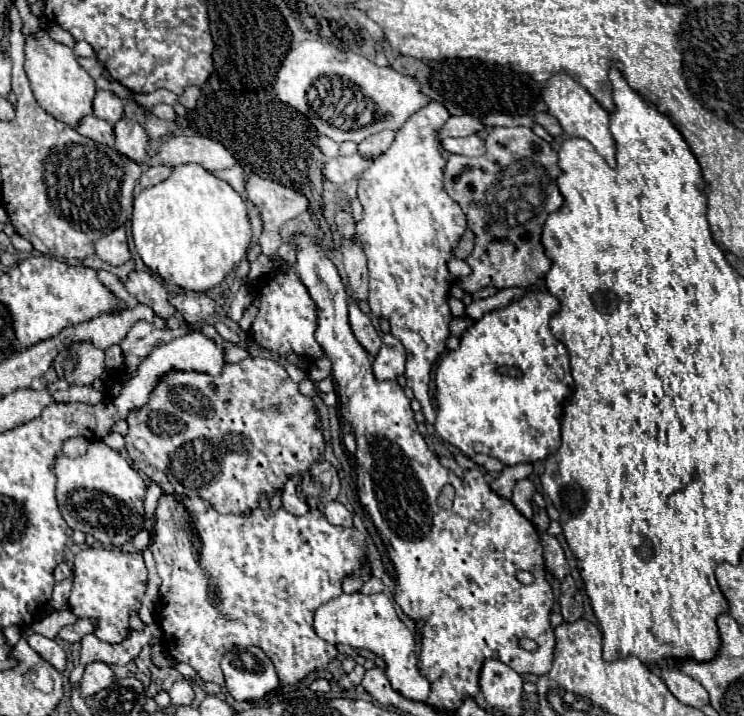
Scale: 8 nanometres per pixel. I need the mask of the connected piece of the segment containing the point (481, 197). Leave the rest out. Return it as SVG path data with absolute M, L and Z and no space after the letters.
M492 127L486 131L486 153L482 157L462 157L450 155L444 167L444 191L462 207L468 227L472 229L476 241L474 251L466 259L472 273L458 279L458 287L466 293L476 293L484 287L532 287L546 271L550 269L550 261L544 255L544 247L540 243L540 233L546 217L560 209L562 195L556 185L556 177L560 175L558 157L552 147L532 133L528 127Z

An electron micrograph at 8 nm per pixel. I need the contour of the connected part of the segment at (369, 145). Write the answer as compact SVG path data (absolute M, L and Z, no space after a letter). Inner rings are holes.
M380 131L380 133L374 133L370 137L366 137L360 145L358 145L358 151L362 155L368 155L368 157L376 157L376 155L382 155L390 143L394 141L394 131Z

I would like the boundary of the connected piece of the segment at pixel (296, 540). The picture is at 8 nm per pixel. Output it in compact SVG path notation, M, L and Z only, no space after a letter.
M162 495L160 501L158 501L158 509L156 509L156 525L150 529L150 533L154 533L154 541L152 541L150 549L152 549L152 555L156 559L158 575L162 579L162 585L160 585L160 611L158 611L158 623L164 629L162 643L166 645L168 653L176 661L184 661L184 663L192 665L194 671L198 673L198 677L202 677L204 681L214 681L220 687L225 687L220 661L222 655L228 653L228 651L232 651L234 647L250 647L250 645L260 647L266 653L266 657L272 659L280 683L296 683L296 681L300 681L302 677L306 677L312 671L326 669L328 663L338 655L336 645L320 639L316 635L312 623L314 623L314 611L320 605L324 605L330 599L336 599L338 595L342 595L342 579L346 575L352 575L354 571L358 571L362 567L362 561L366 557L366 537L356 527L352 527L352 529L336 527L336 525L328 523L328 519L318 509L308 511L302 517L294 517L294 515L290 515L288 511L284 511L280 507L276 513L270 515L268 499L266 497L262 497L260 507L256 511L248 513L248 515L220 515L206 501L202 501L198 497L190 499L190 497L184 497L184 495Z

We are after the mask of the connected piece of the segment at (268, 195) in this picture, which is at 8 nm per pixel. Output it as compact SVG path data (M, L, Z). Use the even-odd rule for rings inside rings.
M256 173L244 175L244 183L248 189L248 199L258 207L264 221L264 231L258 239L262 253L272 261L280 261L276 255L278 247L282 245L280 227L284 221L302 215L306 211L308 199L302 193L296 193L280 183L266 181Z

